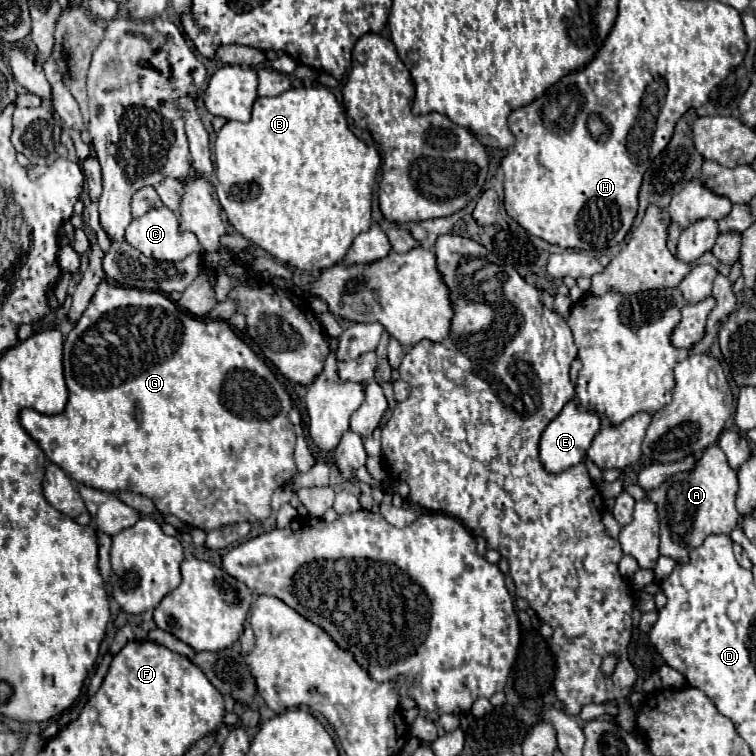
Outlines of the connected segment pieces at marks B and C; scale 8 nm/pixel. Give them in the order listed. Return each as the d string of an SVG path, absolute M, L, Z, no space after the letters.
M324 86L292 88L274 98L258 98L254 102L250 122L226 122L226 126L218 132L218 138L214 142L214 154L216 154L216 196L220 200L220 206L228 218L228 222L236 228L236 232L240 232L254 246L262 248L266 254L270 254L272 258L276 258L288 266L308 270L308 272L330 268L344 260L346 252L350 250L350 246L358 234L370 230L370 224L372 224L370 202L372 202L372 188L376 184L376 174L380 168L380 154L376 148L366 146L348 130L342 106L336 102L330 89L324 88Z
M162 206L158 210L150 210L142 218L134 218L130 222L130 226L126 228L126 240L134 248L138 248L144 256L150 256L150 258L156 258L156 260L166 260L166 262L184 260L192 252L202 252L198 238L192 232L180 230L180 222L178 222L176 214L172 210L168 210L166 206Z

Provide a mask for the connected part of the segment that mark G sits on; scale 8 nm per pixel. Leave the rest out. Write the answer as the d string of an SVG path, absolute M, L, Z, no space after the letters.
M102 278L90 306L86 308L82 318L76 322L76 326L64 340L64 376L66 376L66 386L70 392L64 412L56 416L46 416L40 412L22 410L20 424L40 444L44 454L76 482L82 482L86 486L94 486L106 492L134 490L142 496L148 496L160 512L172 514L184 524L210 532L214 528L222 528L230 524L240 524L240 522L254 524L254 522L266 520L272 512L270 498L274 490L288 484L298 472L294 464L296 436L294 436L294 426L288 420L288 412L292 410L292 398L288 390L284 388L284 384L278 382L278 378L268 368L268 364L262 362L256 356L256 352L240 336L236 336L236 332L230 328L228 322L210 320L210 318L194 318L192 314L186 314L176 302L172 302L168 296L160 292L122 288Z

